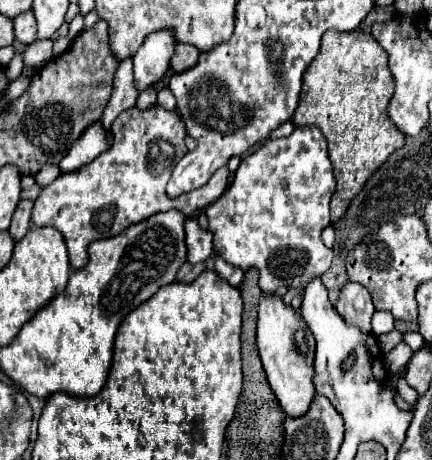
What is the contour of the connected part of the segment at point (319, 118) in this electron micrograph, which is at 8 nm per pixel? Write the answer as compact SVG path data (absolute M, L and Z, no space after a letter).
M328 30L324 34L320 52L304 74L300 104L292 116L292 124L318 126L328 140L328 152L330 152L330 160L334 164L334 176L336 176L336 190L330 202L332 222L336 222L346 212L348 204L360 192L360 188L372 176L372 172L378 170L394 150L404 146L404 134L388 120L388 114L386 114L392 94L394 94L394 78L388 68L388 54L370 34L360 32L360 30L354 30L354 32Z

